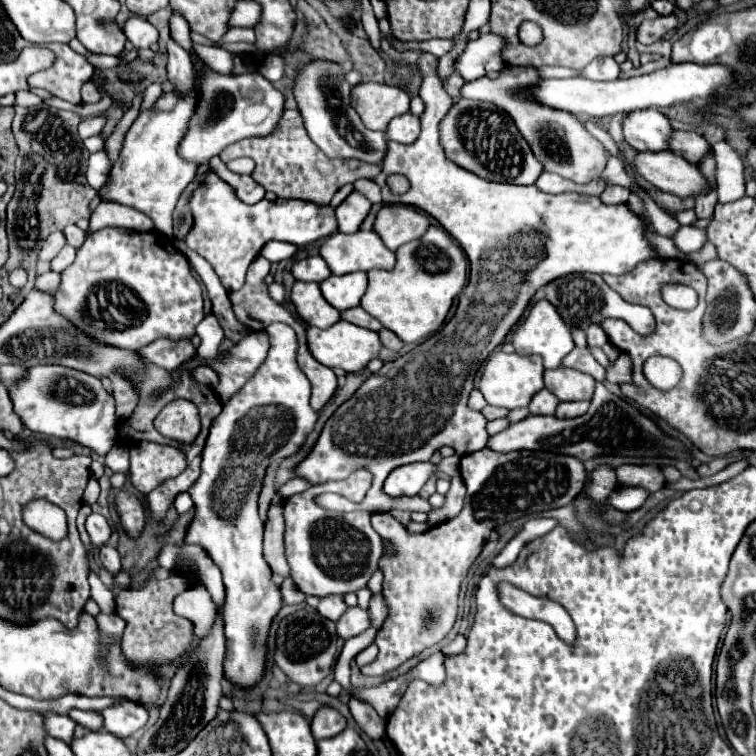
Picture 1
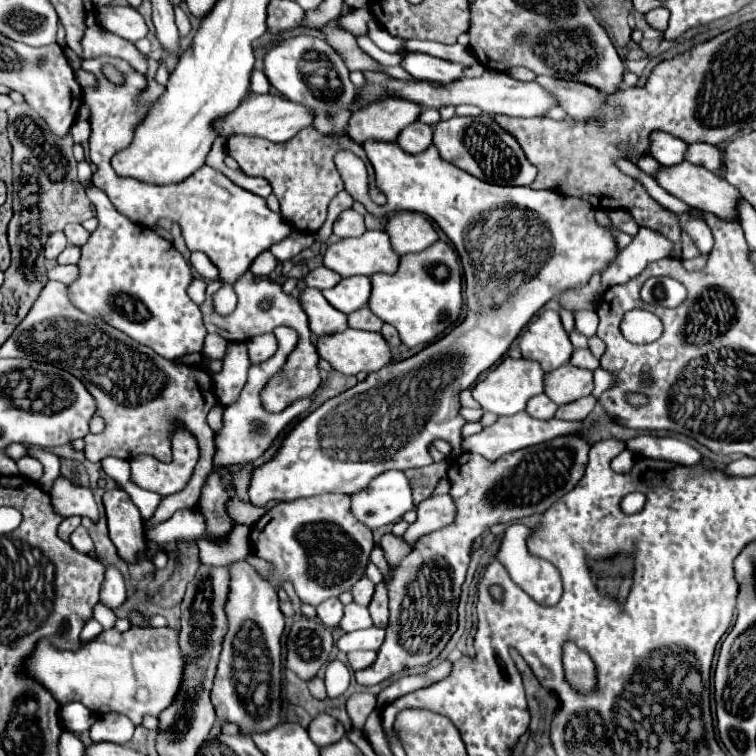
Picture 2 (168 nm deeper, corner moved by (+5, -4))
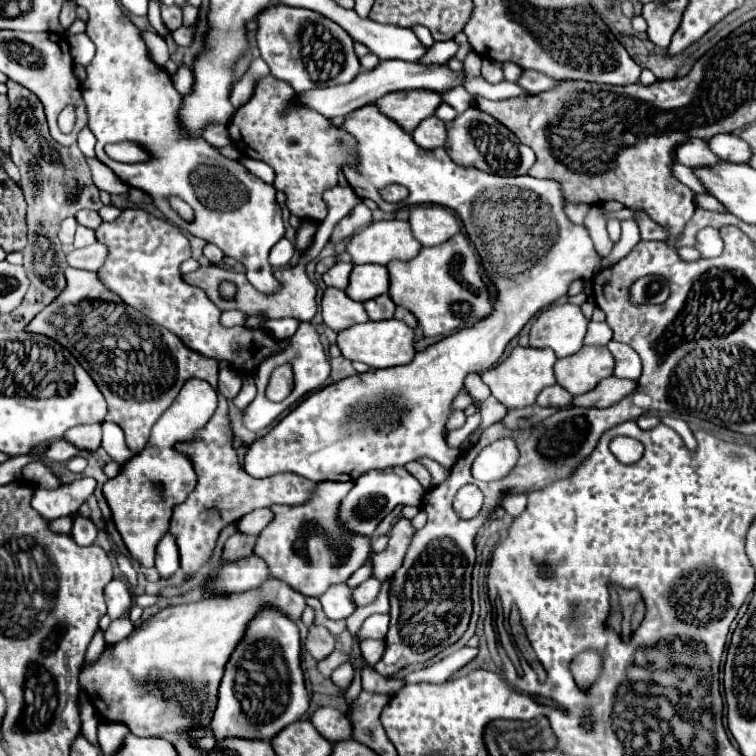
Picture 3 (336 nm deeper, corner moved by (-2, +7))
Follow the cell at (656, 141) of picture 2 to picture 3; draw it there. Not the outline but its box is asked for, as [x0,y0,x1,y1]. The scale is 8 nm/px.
[674,138,722,168]

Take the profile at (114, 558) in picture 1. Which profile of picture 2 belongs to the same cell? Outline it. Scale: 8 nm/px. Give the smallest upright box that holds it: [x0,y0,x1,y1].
[101,565,127,609]

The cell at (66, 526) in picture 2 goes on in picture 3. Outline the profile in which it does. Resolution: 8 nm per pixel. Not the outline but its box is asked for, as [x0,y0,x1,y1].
[50,516,72,534]

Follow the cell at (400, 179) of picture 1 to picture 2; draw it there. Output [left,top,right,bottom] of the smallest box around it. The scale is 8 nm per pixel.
[227,127,387,233]

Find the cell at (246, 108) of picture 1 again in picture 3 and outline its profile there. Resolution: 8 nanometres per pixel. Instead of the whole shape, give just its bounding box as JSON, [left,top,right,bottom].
[300,60,464,118]

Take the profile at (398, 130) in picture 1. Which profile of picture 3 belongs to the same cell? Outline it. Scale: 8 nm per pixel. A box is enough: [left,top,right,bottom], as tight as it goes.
[412,116,446,150]

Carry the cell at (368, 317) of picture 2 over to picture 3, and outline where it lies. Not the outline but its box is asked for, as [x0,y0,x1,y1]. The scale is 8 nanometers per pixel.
[364,294,396,320]

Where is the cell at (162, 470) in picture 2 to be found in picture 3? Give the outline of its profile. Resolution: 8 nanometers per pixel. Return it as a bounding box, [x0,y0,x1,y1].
[102,378,216,568]

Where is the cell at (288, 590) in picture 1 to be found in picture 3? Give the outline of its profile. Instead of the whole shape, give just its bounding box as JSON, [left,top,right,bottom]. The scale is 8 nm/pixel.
[80,578,306,736]

